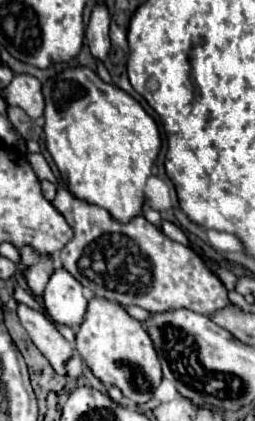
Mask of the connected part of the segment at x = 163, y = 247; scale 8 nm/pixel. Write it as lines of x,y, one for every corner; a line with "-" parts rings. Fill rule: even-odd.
28,154
28,162
40,180
56,184
56,198
52,204
74,228
74,238
62,248
60,262
92,294
122,306
140,306
152,314
188,308
212,316
230,306
228,290
216,274
206,270
202,258
194,250
166,238
142,214
120,224
108,210
76,198
68,188
58,184
42,154

